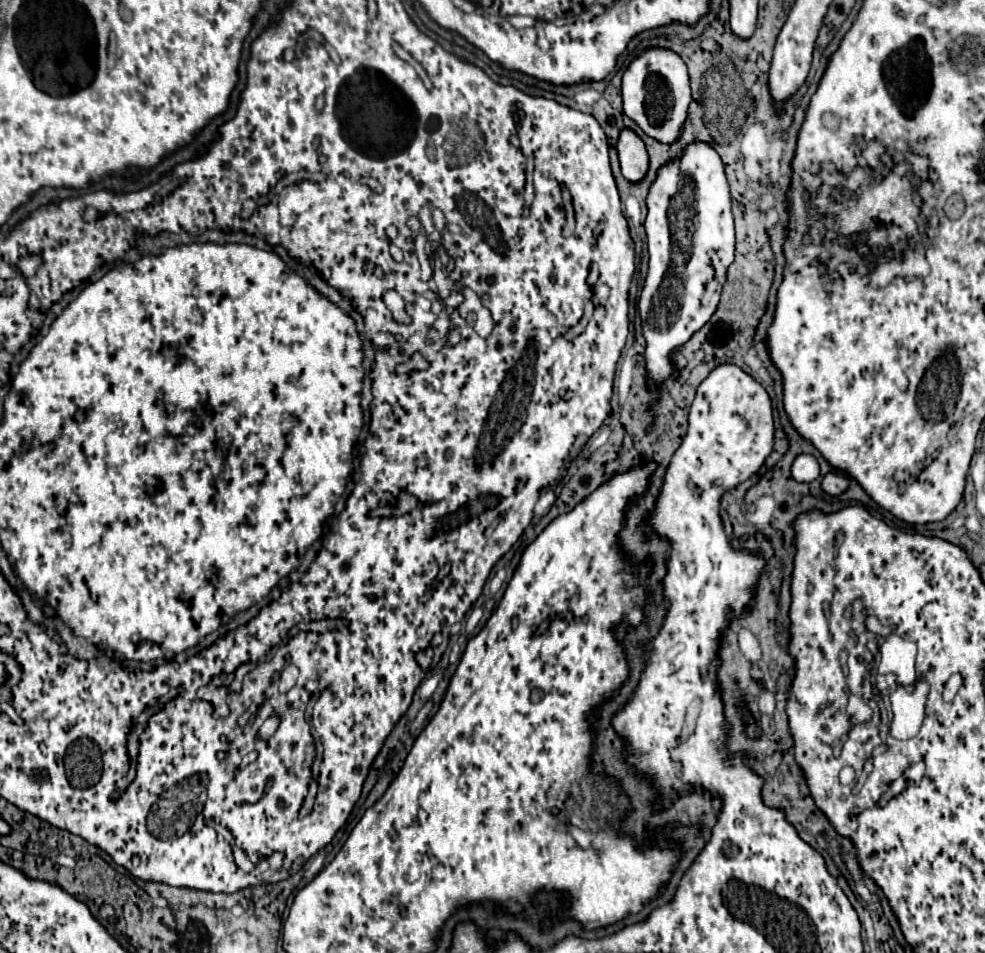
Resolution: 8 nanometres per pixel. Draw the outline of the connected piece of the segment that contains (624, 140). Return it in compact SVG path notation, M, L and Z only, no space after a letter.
M624 128L620 132L616 150L618 150L624 178L630 182L642 180L646 176L646 170L648 170L648 154L646 154L646 146L640 140L640 136L636 132Z

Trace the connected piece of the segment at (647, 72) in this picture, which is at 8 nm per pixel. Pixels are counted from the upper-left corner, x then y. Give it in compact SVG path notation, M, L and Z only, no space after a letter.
M648 48L636 56L622 76L624 112L652 138L672 144L680 136L680 126L686 120L686 110L692 100L690 80L684 60L668 48Z

